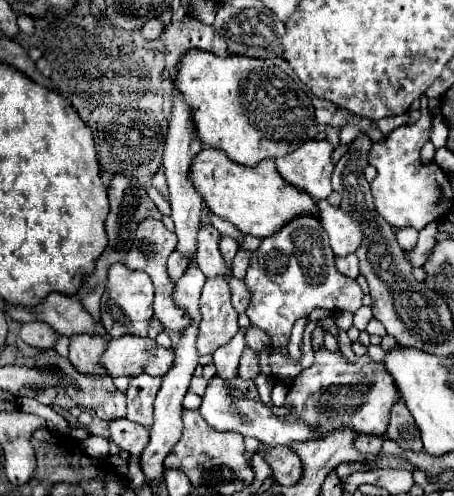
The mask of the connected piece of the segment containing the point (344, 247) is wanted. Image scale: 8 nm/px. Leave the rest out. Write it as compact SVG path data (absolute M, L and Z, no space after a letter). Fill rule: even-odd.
M320 200L318 210L320 210L320 222L324 230L328 232L334 254L348 256L356 252L356 248L360 246L364 238L360 224L350 214L340 210L338 206L332 206L328 200Z

